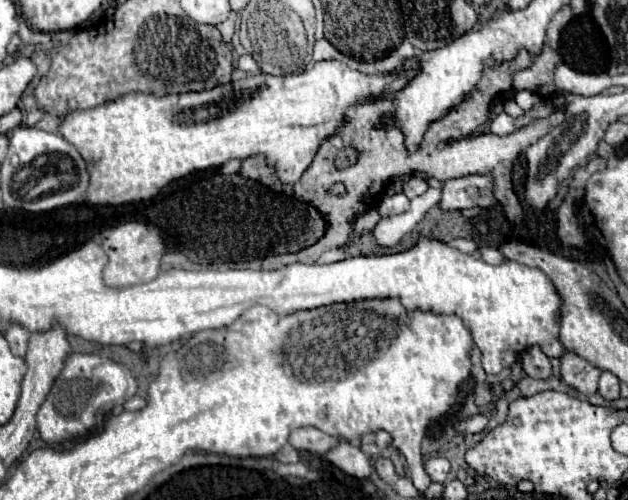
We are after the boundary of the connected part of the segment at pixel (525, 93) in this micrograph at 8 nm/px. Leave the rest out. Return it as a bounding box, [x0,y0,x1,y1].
[515,90,537,110]

